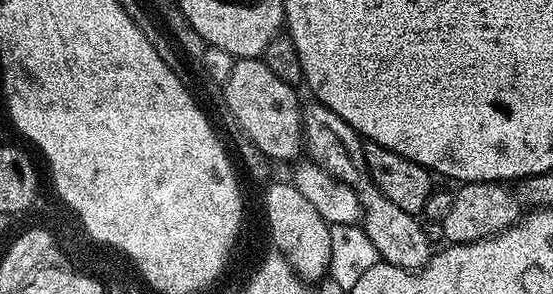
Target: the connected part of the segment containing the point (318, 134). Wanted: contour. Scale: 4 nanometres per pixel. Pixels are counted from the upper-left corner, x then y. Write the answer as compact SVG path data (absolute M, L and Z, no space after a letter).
M310 101L302 109L302 142L305 154L313 162L344 185L350 186L362 200L360 223L369 241L375 245L379 260L411 273L425 267L432 254L430 238L415 216L404 213L400 205L392 205L392 201L388 201L388 197L384 197L384 193L380 193L380 189L371 181L362 152L363 140L358 132L323 103Z

